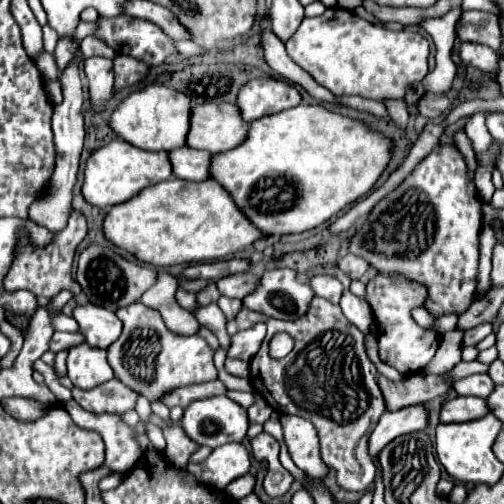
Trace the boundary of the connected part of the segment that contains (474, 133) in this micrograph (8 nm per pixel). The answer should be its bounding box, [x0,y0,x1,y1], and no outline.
[465,112,493,156]

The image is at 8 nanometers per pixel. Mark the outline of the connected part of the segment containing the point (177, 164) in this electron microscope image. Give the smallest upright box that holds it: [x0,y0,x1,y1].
[169,146,211,180]

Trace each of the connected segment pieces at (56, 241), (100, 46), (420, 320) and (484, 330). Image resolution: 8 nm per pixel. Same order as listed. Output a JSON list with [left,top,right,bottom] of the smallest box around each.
[[3,210,87,300],[80,36,115,59],[412,307,437,328],[464,323,493,346]]

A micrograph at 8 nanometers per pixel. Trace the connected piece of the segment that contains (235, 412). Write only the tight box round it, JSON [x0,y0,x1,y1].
[181,396,249,448]

